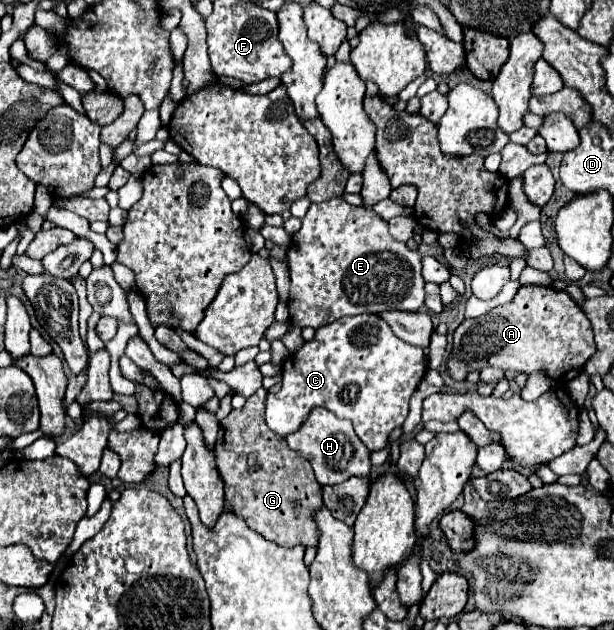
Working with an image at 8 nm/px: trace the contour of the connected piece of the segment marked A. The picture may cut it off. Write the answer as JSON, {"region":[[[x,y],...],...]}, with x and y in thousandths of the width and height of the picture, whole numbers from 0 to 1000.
{"region":[[[852,452],[829,481],[806,487],[777,506],[757,506],[741,522],[728,583],[741,605],[757,605],[767,589],[783,589],[796,579],[855,595],[884,589],[907,608],[927,608],[950,592],[953,576],[969,560],[972,544],[966,538],[963,513],[950,490],[920,462]]]}

